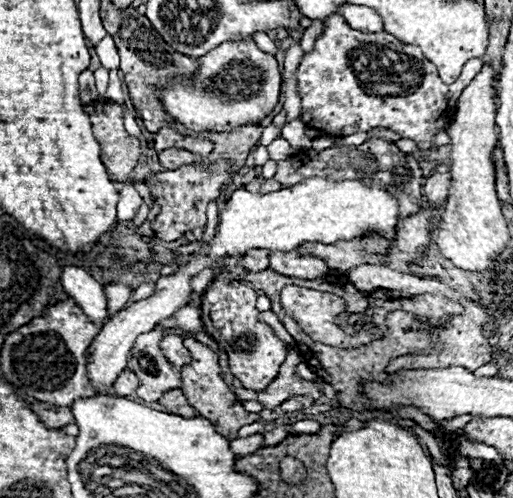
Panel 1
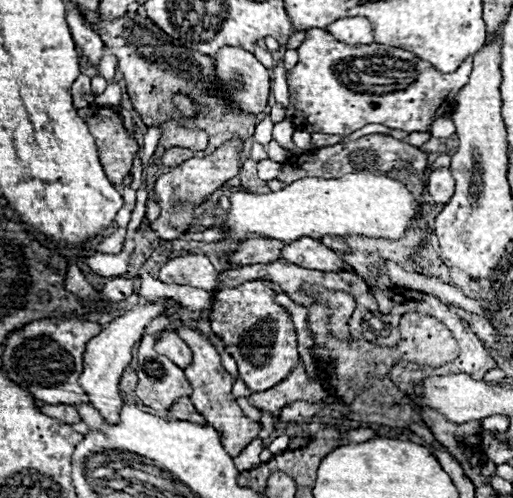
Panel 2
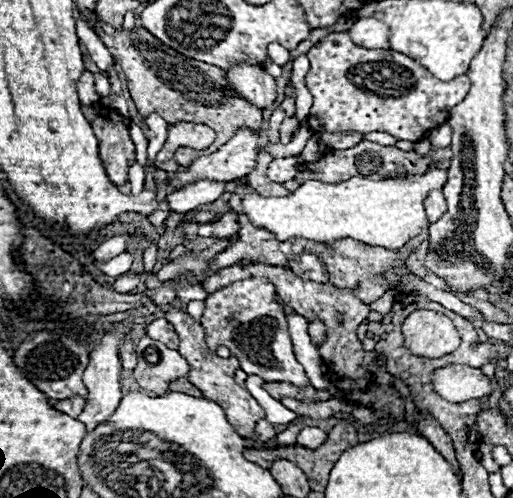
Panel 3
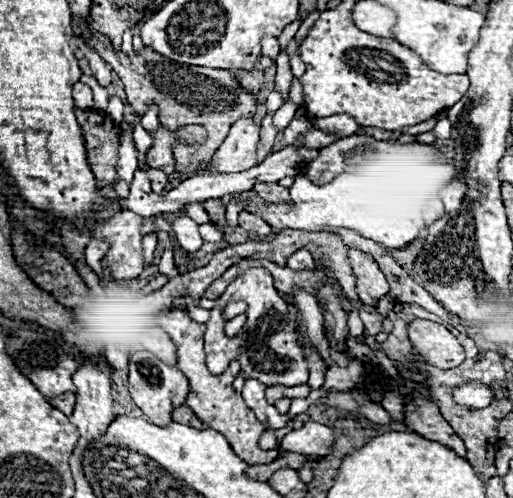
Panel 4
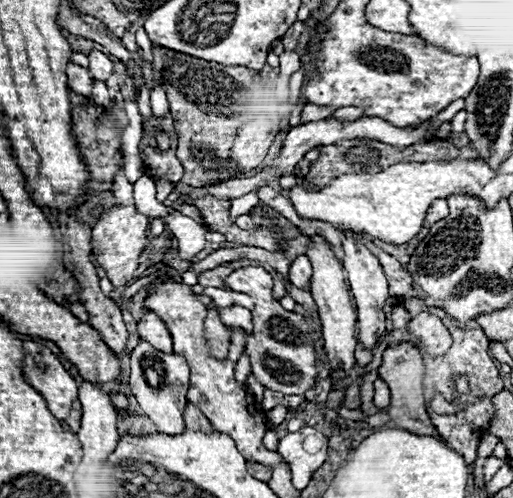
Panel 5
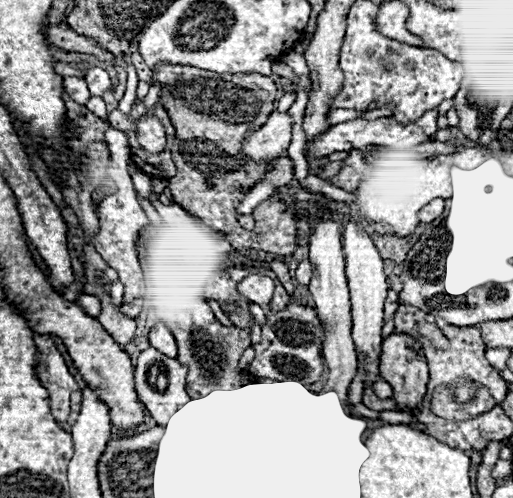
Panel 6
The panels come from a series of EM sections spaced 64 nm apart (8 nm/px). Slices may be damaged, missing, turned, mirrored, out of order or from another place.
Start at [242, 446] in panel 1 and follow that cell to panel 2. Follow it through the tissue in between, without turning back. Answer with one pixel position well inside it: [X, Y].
[252, 457]

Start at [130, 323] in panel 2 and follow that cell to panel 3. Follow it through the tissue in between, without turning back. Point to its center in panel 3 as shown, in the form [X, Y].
[102, 377]

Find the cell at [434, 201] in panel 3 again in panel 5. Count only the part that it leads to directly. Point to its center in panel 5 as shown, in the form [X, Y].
[439, 210]

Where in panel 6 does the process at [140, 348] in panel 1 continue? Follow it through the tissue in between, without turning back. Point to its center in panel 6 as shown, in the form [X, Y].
[168, 405]

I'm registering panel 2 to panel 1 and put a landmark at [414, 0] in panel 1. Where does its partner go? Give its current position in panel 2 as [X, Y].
[403, 2]

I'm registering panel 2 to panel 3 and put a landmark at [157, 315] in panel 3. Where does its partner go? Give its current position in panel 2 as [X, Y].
[161, 326]

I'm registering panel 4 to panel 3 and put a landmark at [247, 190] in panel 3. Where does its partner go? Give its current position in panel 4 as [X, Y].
[242, 190]

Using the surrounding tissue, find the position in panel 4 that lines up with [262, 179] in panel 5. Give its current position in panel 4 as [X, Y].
[264, 175]

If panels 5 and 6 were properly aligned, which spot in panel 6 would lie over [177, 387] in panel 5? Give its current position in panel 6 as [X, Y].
[179, 382]

